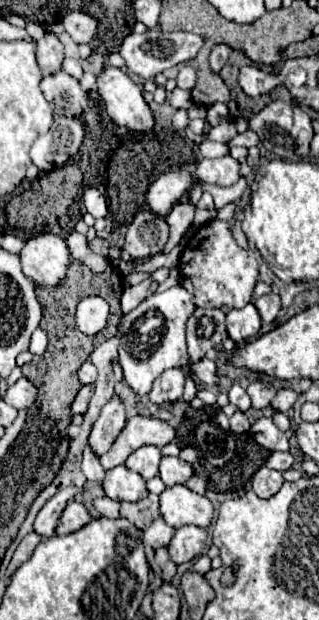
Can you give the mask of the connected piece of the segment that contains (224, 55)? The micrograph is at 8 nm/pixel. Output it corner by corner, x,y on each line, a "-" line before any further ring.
220,44
220,46
216,46
214,50
212,50
212,54
210,54
210,66
212,66
212,70
214,72
220,72
220,68
224,66
224,62
228,60
228,56
230,56
230,46
226,46
226,44

